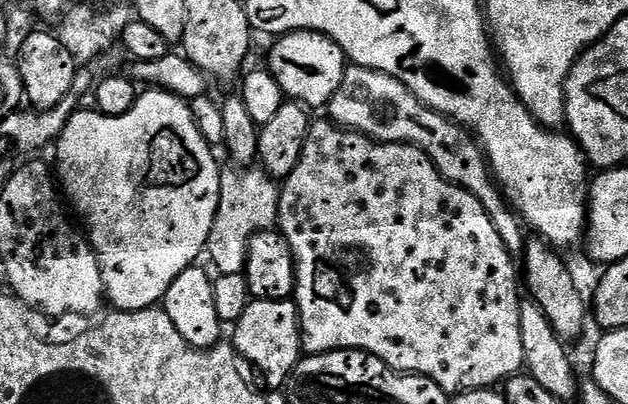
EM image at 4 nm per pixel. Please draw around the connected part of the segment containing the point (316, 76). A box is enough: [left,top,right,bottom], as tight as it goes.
[266,32,350,110]

